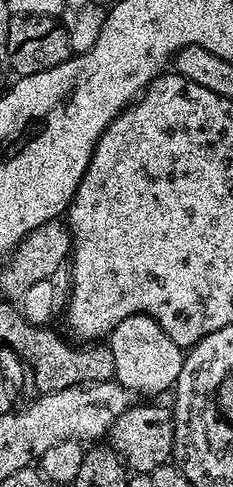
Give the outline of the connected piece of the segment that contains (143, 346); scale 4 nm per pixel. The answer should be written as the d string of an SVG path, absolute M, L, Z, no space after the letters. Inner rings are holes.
M149 315L126 317L112 331L110 346L114 353L114 379L126 390L137 396L156 397L163 391L171 392L178 381L178 373L182 373L185 352L170 337L166 337L166 329L158 325Z

